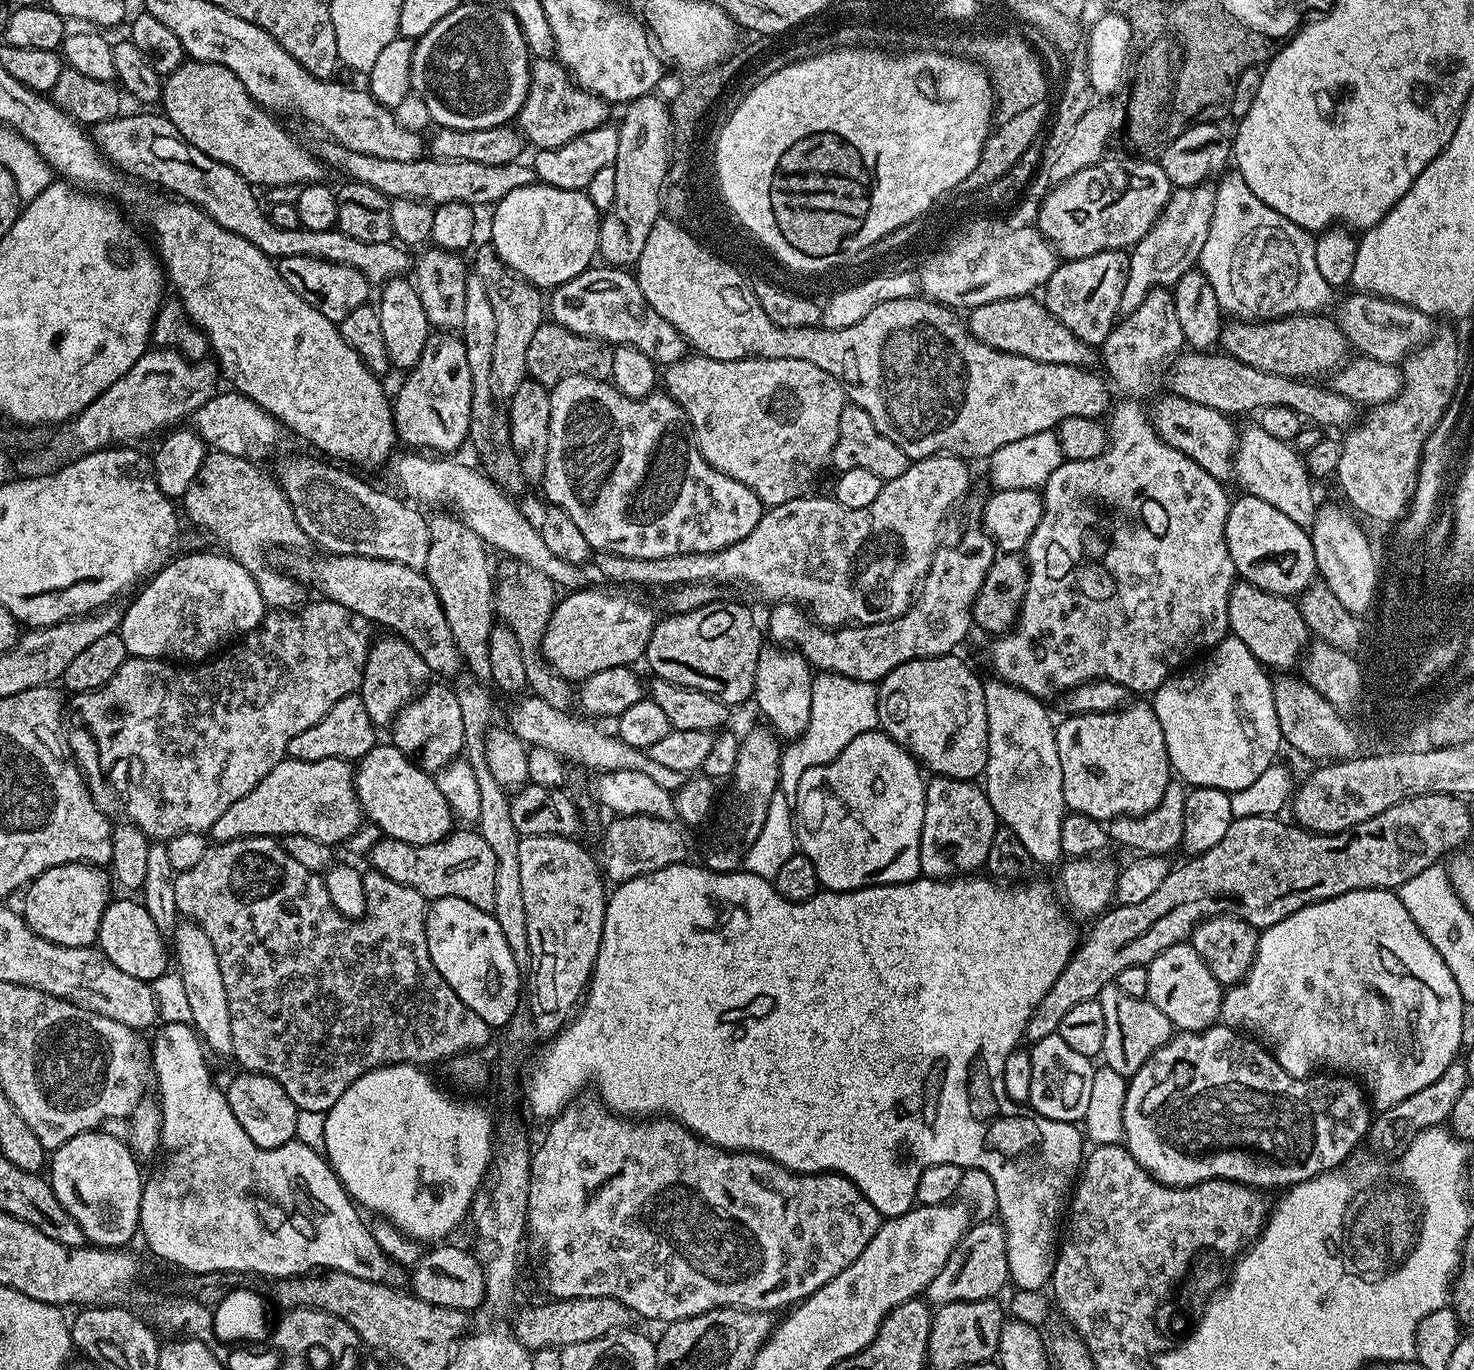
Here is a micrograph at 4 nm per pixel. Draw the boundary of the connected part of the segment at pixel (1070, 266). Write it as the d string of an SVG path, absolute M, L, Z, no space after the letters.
M1106 250L1090 254L1086 258L1064 260L1059 263L1052 277L1048 279L1042 292L1042 302L1082 342L1093 346L1103 345L1105 338L1112 333L1121 315L1122 290L1126 290L1128 277L1127 251Z

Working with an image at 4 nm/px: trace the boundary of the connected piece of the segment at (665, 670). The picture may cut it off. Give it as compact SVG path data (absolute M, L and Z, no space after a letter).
M717 599L715 602L695 608L689 612L672 612L668 617L657 619L652 627L650 642L646 646L643 659L652 667L652 676L681 684L694 690L716 696L729 706L740 704L752 696L754 674L758 666L758 654L762 647L762 628L756 625L752 612L744 604L735 604L732 600Z

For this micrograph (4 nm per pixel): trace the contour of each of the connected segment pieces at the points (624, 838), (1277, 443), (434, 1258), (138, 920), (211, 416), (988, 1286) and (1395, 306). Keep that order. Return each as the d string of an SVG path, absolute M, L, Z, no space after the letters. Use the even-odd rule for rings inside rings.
M617 815L604 832L603 875L613 885L618 885L626 883L630 878L683 863L689 856L688 844L681 831L683 829L677 823L658 817Z
M1253 426L1239 433L1234 476L1245 493L1262 498L1262 502L1270 502L1270 506L1278 506L1290 522L1298 522L1305 530L1311 529L1316 521L1318 503L1312 493L1314 480L1308 474L1305 461L1301 459L1295 447L1289 441L1274 438L1274 434L1266 434L1266 430Z
M444 1242L423 1253L410 1272L410 1292L434 1306L453 1308L471 1313L471 1308L479 1309L484 1303L486 1294L486 1278L484 1265L475 1255L472 1256L464 1248L456 1244ZM441 1247L441 1248L440 1248ZM413 1271L413 1272L412 1272Z
M113 899L102 914L98 947L106 954L106 958L110 958L110 962L114 962L114 966L118 966L118 970L133 978L151 982L169 971L170 948L164 942L166 936L158 930L154 919L150 918L139 899Z
M235 390L217 391L190 417L191 427L203 438L209 449L243 456L246 460L259 460L268 455L280 440L282 425L276 417L262 410L250 398Z
M984 1220L981 1224L973 1223L952 1251L946 1266L938 1270L938 1278L930 1282L926 1293L927 1299L933 1305L990 1300L1001 1295L999 1292L1003 1290L1004 1283L1007 1285L1010 1280L1006 1256L1008 1236L1004 1233L1003 1223L993 1220Z
M1353 291L1334 312L1342 334L1349 345L1359 355L1378 358L1378 362L1399 365L1408 359L1418 348L1423 348L1433 335L1433 317L1400 304L1396 300L1387 300L1385 296L1374 296L1371 292Z

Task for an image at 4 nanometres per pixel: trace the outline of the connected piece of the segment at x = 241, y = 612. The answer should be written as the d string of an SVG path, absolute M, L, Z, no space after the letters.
M192 550L187 553L189 556L180 556L177 560L169 559L152 576L153 580L133 598L132 605L123 609L118 631L122 642L126 642L129 657L145 656L147 660L171 658L176 662L204 662L262 623L266 605L252 575L231 556L219 551L204 551Z

